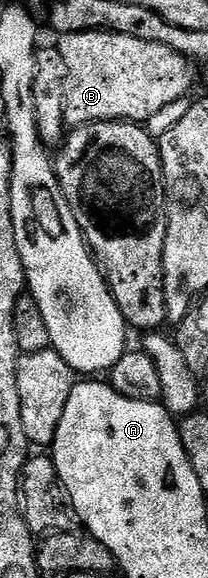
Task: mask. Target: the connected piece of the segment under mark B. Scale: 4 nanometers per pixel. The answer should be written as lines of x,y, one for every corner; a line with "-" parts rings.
82,31
62,36
58,42
67,74
63,121
68,128
118,119
143,125
164,105
192,94
192,64
165,45
121,37
112,31

